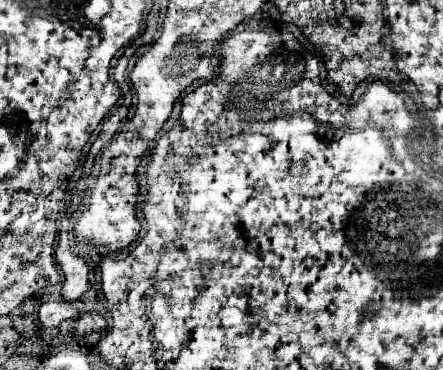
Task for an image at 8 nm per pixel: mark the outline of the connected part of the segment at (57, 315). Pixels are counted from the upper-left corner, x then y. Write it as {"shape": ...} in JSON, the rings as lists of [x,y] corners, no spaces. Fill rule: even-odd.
{"shape":[[[46,300],[40,306],[40,322],[48,328],[58,328],[62,320],[78,318],[78,310],[66,300]]]}

